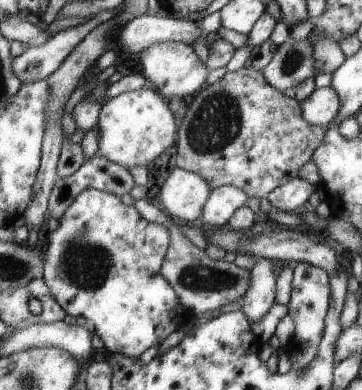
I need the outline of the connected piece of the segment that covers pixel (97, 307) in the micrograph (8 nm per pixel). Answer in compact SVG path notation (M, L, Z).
M84 189L58 219L56 230L48 231L47 250L44 252L44 271L41 277L50 287L58 305L72 317L91 321L92 333L104 342L108 353L136 357L152 345L163 342L168 335L182 326L191 325L196 317L180 301L172 284L168 283L160 267L166 257L171 237L164 224L149 222L140 216L135 206L123 203L117 195L102 190Z

